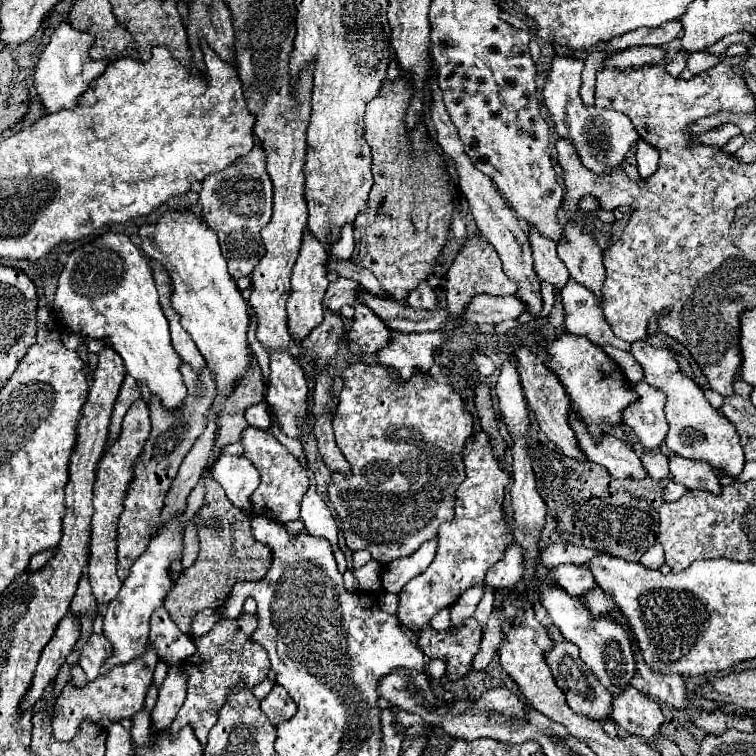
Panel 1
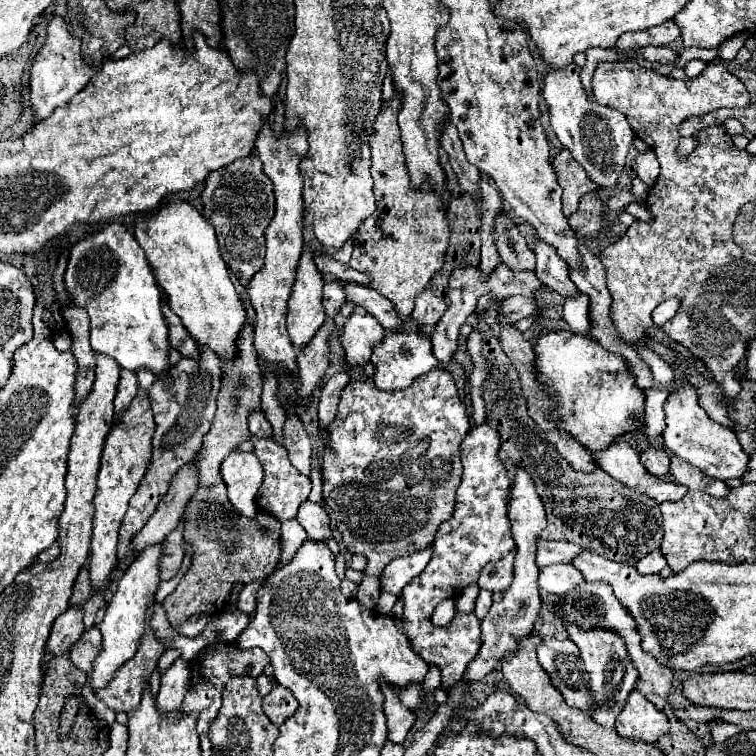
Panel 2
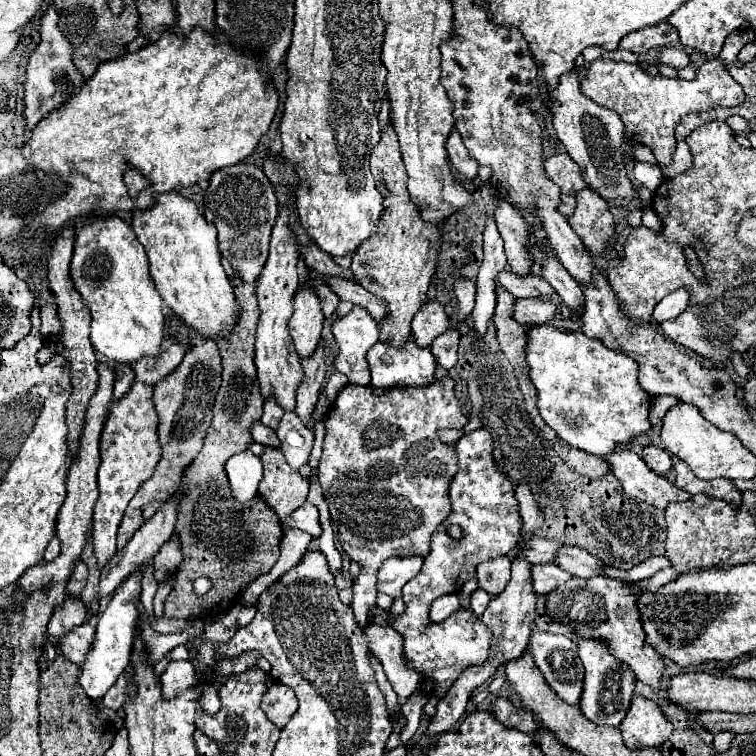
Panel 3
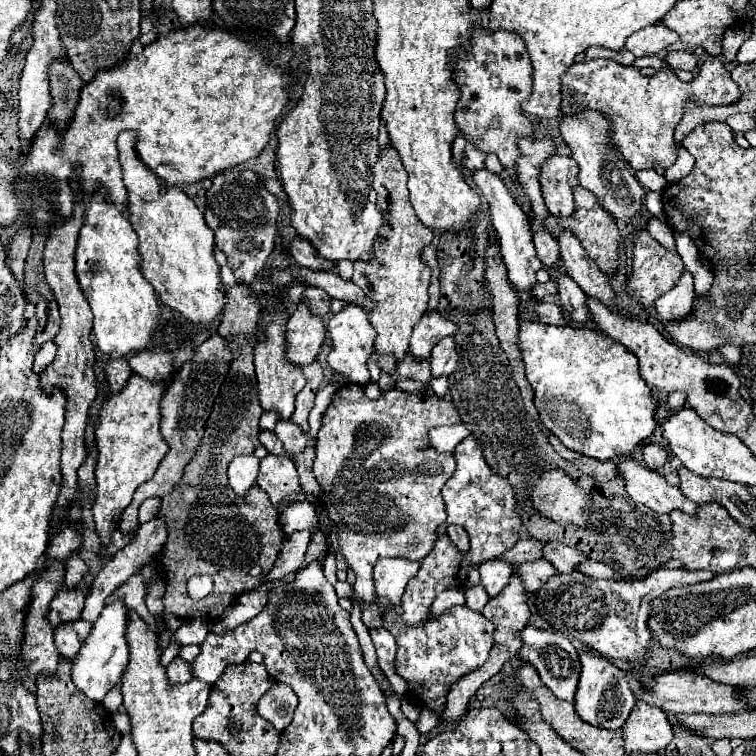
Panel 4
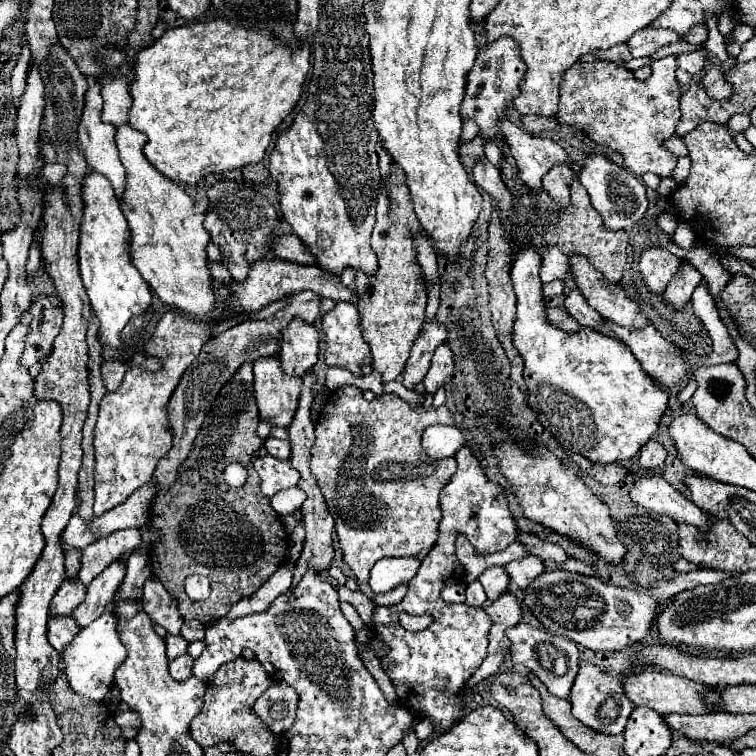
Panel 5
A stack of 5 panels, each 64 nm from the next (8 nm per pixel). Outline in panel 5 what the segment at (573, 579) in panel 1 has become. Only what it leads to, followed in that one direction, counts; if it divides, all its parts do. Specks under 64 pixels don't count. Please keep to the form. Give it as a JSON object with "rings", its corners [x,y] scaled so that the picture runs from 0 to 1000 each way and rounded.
{"rings":[[[698,735],[698,738],[690,738],[685,743],[675,743],[667,751],[669,751],[675,767],[688,780],[696,780],[712,762],[717,762],[722,757],[722,749],[712,735]]]}

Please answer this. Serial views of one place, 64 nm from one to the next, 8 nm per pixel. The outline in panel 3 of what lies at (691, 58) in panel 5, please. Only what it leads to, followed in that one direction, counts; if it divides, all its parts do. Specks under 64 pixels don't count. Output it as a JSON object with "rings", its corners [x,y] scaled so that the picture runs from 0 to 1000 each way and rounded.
{"rings":[[[886,61],[886,63],[876,63],[876,66],[873,66],[873,71],[870,71],[870,82],[899,93],[899,90],[905,90],[905,87],[913,85],[913,74],[910,74],[905,66],[899,66],[899,63],[889,63],[889,61]]]}

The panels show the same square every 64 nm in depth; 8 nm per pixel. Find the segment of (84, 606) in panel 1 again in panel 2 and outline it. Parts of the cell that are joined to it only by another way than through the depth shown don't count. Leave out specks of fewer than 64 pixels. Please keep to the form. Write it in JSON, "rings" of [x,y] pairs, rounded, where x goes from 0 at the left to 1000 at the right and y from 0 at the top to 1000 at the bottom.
{"rings":[[[108,749],[101,772],[98,772],[98,783],[93,791],[93,802],[108,802],[111,796],[116,796],[116,791],[122,791],[122,775],[119,775],[119,762],[116,762],[116,751]]]}

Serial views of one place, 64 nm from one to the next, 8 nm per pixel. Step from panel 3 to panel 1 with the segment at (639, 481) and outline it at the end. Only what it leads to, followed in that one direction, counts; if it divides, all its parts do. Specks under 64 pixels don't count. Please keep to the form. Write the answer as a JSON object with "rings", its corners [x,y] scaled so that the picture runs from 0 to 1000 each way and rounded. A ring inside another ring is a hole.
{"rings":[[[751,540],[751,561],[759,569],[770,601],[780,611],[799,616],[810,632],[854,632],[854,622],[849,619],[847,606],[831,585],[807,574],[799,574],[799,582],[788,585],[778,571],[778,563],[757,540]],[[884,638],[884,646],[878,648],[878,661],[884,661],[884,664],[894,664],[894,661],[902,659],[907,651],[910,651],[907,643],[894,640],[894,638]]]}

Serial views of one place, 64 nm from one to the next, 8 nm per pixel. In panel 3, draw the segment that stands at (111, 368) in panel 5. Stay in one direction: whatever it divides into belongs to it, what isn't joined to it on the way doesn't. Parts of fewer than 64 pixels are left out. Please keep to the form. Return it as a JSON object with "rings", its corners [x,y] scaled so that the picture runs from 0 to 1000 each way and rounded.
{"rings":[[[151,481],[153,489],[153,505],[151,505],[151,529],[161,529],[167,524],[167,519],[175,513],[180,497],[177,489],[169,484],[156,484]]]}

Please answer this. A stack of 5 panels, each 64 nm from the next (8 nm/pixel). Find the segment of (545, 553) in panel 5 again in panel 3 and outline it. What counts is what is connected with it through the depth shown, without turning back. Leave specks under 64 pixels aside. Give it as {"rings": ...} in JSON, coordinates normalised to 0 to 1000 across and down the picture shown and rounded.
{"rings":[[[749,722],[749,728],[741,733],[735,746],[749,751],[749,757],[757,757],[759,762],[767,762],[775,767],[783,762],[794,762],[796,754],[802,751],[802,746],[794,738],[759,722]]]}

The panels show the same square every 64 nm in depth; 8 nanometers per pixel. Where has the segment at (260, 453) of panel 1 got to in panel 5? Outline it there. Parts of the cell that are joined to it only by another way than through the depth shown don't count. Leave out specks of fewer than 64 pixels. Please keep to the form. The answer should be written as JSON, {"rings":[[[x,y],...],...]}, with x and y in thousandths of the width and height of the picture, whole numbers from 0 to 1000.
{"rings":[[[357,601],[339,606],[336,622],[344,627],[344,646],[354,659],[368,653],[370,648],[389,646],[397,635],[394,622],[381,608],[368,608]]]}

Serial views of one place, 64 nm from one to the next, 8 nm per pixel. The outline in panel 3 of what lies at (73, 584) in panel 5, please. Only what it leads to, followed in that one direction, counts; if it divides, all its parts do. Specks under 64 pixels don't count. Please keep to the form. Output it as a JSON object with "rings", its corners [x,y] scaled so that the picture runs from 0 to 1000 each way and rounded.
{"rings":[[[90,791],[82,804],[71,807],[63,823],[63,844],[77,852],[85,841],[90,841],[98,831],[103,831],[114,817],[114,802],[106,791]]]}

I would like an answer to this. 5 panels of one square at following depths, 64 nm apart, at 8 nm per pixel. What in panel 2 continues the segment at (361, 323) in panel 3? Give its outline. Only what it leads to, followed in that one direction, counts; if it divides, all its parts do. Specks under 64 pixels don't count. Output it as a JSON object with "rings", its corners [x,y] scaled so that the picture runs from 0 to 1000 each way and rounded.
{"rings":[[[471,405],[468,415],[460,421],[450,442],[460,487],[484,481],[492,471],[492,463],[505,455],[508,444],[511,437],[497,426],[497,421],[487,415],[487,410],[479,410],[479,405]]]}

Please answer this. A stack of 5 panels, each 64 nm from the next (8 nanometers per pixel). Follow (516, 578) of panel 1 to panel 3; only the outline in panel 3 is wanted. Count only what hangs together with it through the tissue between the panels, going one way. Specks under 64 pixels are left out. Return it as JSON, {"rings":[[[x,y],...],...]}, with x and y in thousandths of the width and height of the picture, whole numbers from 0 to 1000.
{"rings":[[[664,735],[656,741],[643,741],[632,749],[632,775],[651,788],[667,783],[675,770],[675,735]]]}

